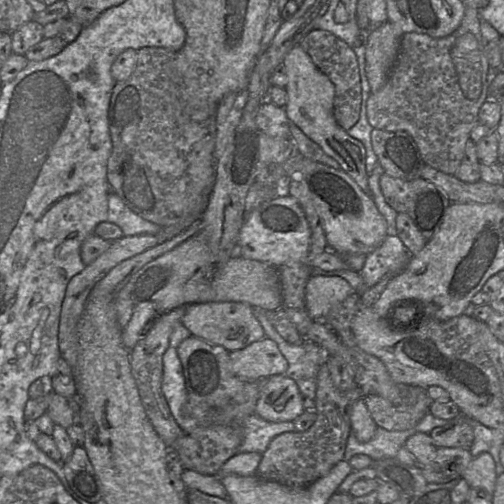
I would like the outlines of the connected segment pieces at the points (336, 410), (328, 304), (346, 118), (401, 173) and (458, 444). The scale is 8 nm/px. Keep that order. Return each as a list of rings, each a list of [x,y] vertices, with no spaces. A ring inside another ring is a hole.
[[[327,364],[320,366],[316,376],[314,423],[303,432],[288,431],[274,437],[262,454],[257,475],[268,481],[288,487],[305,487],[325,476],[335,464],[343,460],[348,436],[351,432],[350,408],[364,392],[359,387],[342,391],[331,381]]]
[[[312,275],[305,287],[305,310],[314,321],[321,321],[331,307],[353,293],[349,283],[339,276]]]
[[[312,29],[299,45],[311,57],[315,66],[334,84],[333,114],[337,123],[348,131],[358,122],[362,103],[361,76],[355,52],[346,42],[323,29]]]
[[[373,129],[371,143],[378,164],[389,176],[402,180],[420,178],[421,170],[426,164],[409,134]]]
[[[460,414],[450,423],[438,426],[429,432],[432,443],[436,448],[466,448],[469,449],[474,440],[474,431],[467,422],[467,417]]]

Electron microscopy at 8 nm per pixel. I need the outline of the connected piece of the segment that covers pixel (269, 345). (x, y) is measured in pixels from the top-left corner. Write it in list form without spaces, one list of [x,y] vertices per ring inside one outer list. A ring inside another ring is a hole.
[[[264,336],[247,347],[229,352],[233,372],[243,380],[262,380],[284,374],[287,361],[272,339]]]

